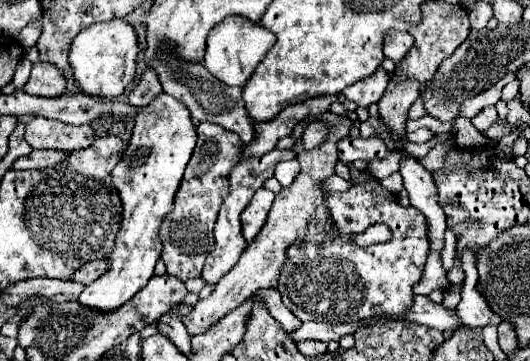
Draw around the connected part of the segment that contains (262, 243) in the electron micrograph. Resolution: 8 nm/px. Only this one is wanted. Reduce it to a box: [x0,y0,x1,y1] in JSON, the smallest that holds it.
[183,112,351,336]

